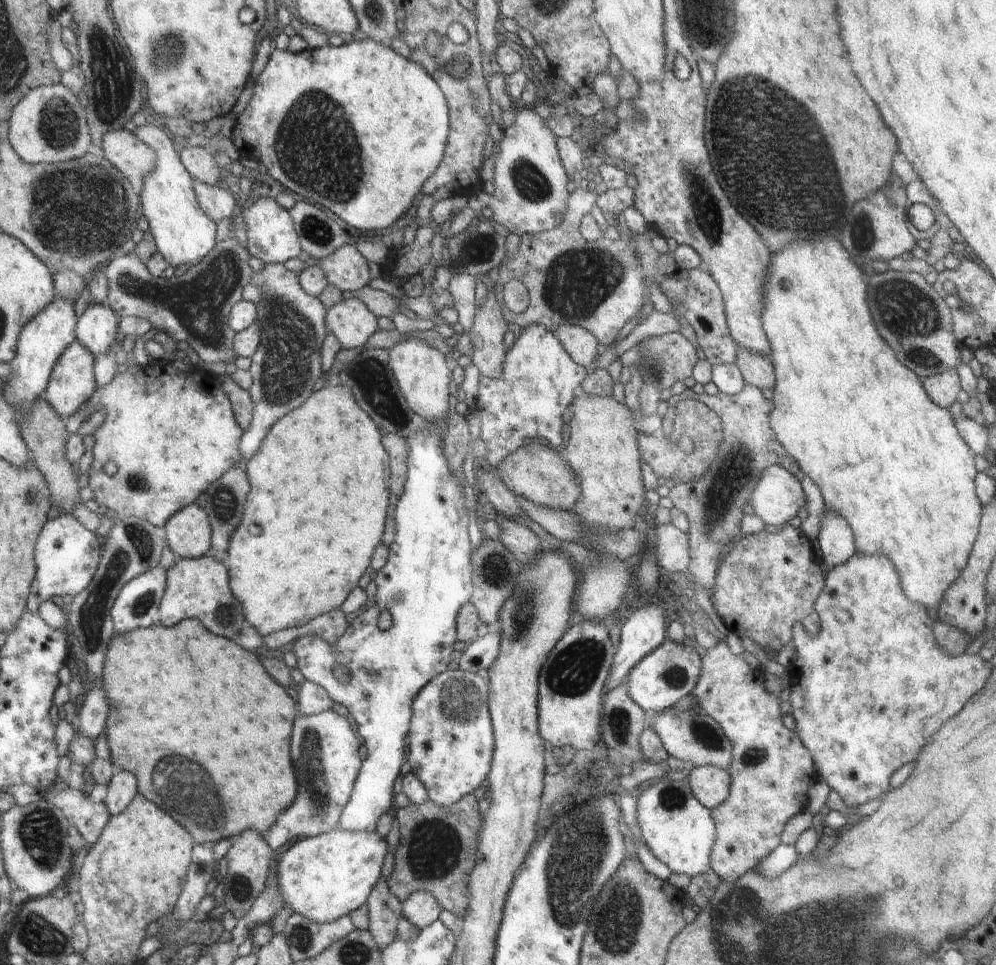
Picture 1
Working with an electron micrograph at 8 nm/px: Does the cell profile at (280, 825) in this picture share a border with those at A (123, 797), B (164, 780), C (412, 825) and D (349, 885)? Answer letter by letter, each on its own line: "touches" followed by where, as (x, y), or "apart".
A: apart
B: touches (277, 817)
C: apart
D: touches (311, 836)

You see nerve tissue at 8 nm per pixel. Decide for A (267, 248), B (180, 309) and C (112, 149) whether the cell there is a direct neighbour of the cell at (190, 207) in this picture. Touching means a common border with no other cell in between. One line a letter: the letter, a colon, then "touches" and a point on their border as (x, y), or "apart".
A: apart
B: touches (201, 257)
C: touches (153, 153)

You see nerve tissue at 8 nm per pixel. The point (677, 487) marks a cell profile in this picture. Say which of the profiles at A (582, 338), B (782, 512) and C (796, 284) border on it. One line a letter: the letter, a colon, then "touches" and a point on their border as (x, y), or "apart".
A: apart
B: touches (758, 483)
C: touches (770, 422)

